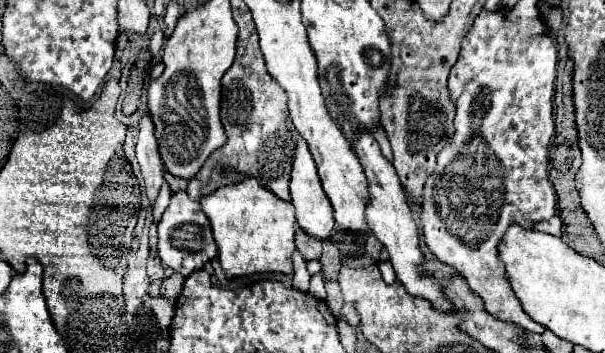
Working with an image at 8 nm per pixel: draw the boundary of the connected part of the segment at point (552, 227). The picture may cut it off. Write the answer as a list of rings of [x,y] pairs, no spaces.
[[[558,215],[544,219],[544,221],[536,221],[536,225],[532,225],[532,229],[542,231],[542,233],[550,233],[550,235],[556,235],[556,237],[560,237],[560,227],[562,227],[562,221],[560,221]]]

